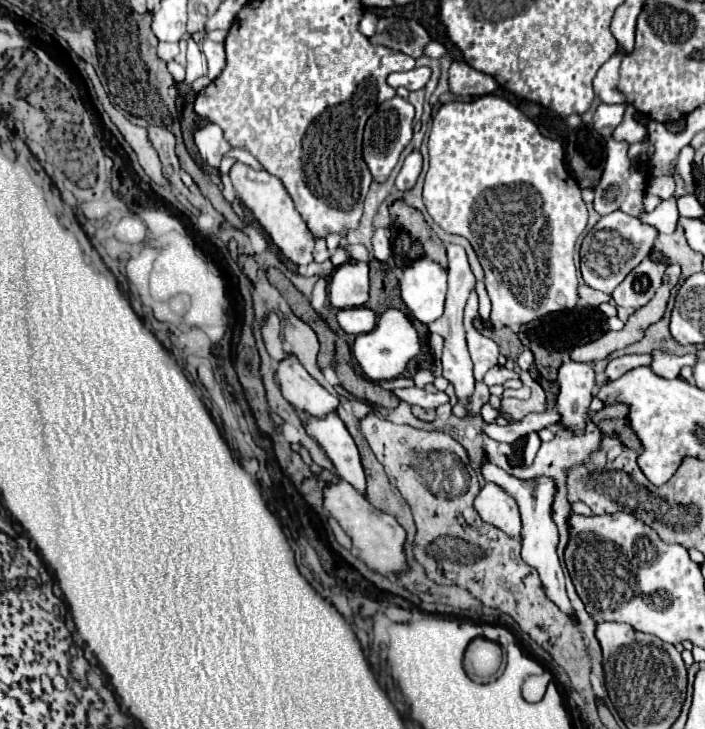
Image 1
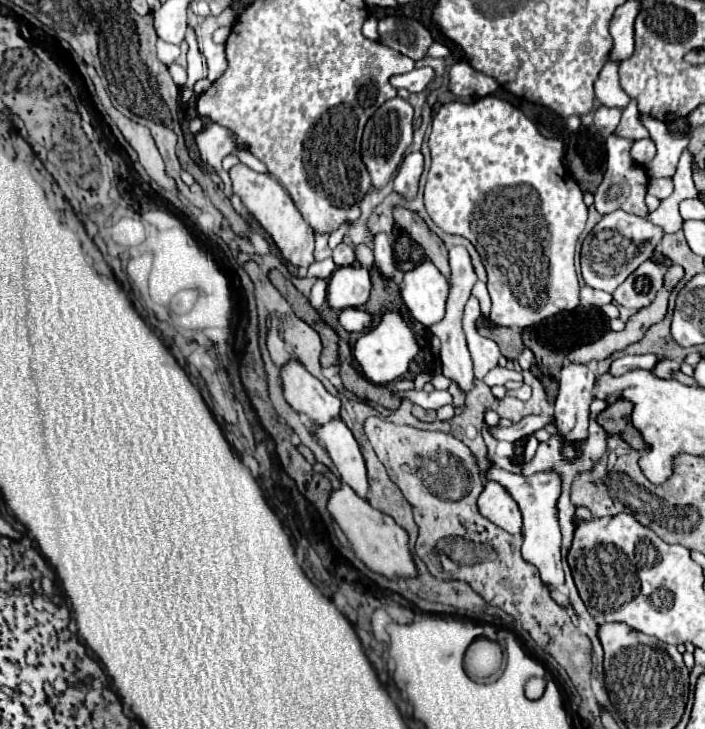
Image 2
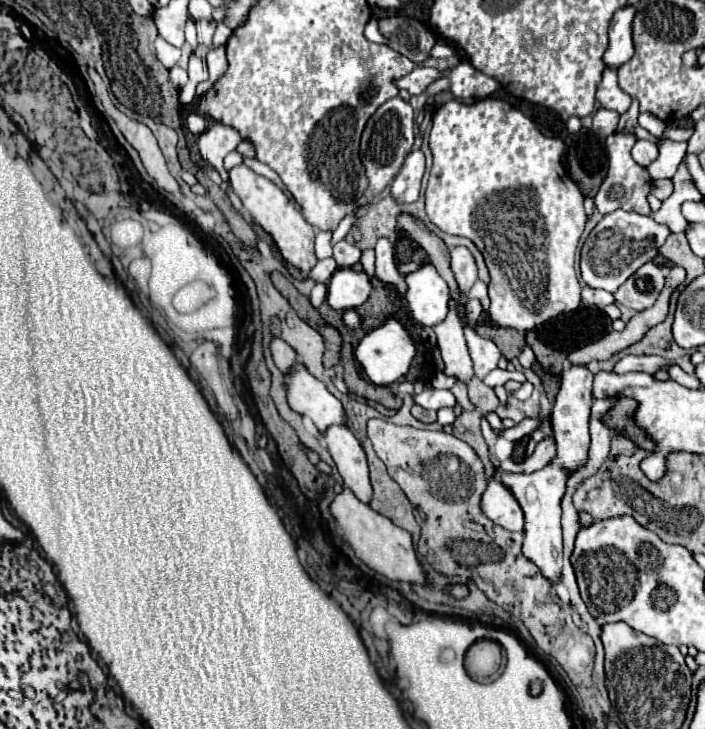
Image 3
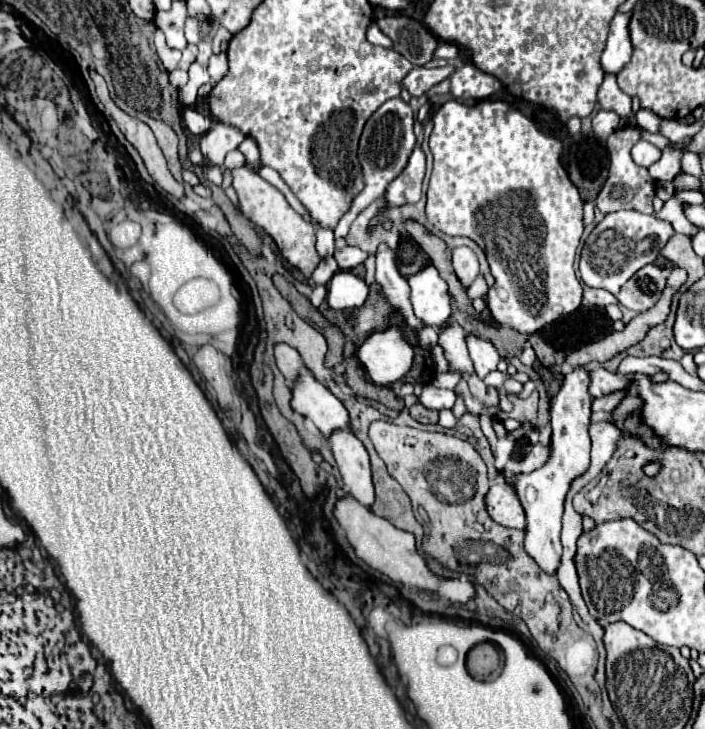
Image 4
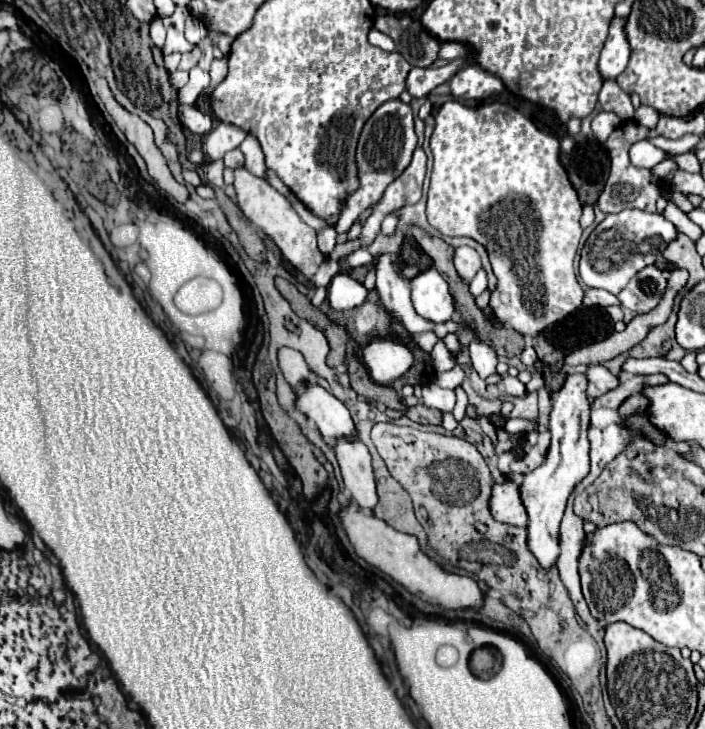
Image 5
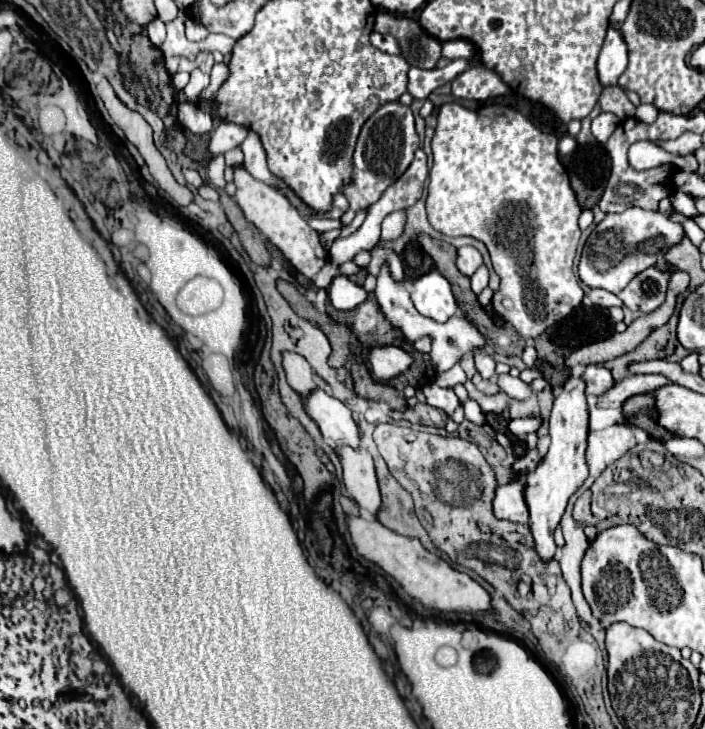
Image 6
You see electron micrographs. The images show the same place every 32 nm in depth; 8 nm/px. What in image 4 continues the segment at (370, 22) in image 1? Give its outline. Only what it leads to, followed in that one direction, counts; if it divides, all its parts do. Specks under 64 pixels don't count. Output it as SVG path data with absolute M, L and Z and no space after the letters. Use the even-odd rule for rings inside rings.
M372 22L372 24L368 26L366 38L368 38L368 42L378 44L378 46L384 46L384 48L390 48L390 46L392 46L392 40L388 40L388 36L384 36L384 34L380 32L380 28L376 26L376 22Z

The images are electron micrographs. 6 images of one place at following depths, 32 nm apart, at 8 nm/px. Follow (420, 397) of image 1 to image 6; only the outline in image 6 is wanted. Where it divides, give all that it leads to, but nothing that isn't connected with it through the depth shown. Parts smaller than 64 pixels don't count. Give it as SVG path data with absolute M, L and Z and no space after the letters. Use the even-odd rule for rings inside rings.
M426 384L422 388L422 394L426 398L426 404L434 406L434 408L440 408L444 410L446 414L452 414L454 408L460 404L454 390L446 390L446 388L440 388L438 384Z

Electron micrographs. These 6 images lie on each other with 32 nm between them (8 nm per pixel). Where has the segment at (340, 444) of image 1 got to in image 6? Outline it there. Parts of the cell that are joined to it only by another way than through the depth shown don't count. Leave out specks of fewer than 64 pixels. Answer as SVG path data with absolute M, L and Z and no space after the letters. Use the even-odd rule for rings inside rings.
M340 446L336 448L336 454L342 464L344 474L344 486L350 494L350 498L364 510L376 516L380 508L380 492L378 492L378 480L374 474L372 456L364 446L352 448L352 446Z

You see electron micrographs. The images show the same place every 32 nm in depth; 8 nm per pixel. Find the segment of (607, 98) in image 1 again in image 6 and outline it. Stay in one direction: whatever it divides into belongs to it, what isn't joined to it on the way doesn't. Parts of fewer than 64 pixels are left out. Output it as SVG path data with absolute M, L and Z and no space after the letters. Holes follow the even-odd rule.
M606 86L600 94L600 106L604 112L616 114L620 120L632 118L636 112L634 104L628 100L626 92L620 86Z

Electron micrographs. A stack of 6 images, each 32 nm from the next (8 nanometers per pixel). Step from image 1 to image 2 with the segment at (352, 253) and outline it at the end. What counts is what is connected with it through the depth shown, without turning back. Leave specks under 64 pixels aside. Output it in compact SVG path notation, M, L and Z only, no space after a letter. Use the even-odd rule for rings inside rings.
M358 244L358 246L354 246L354 250L356 250L356 260L358 260L360 264L364 264L364 266L370 270L370 268L372 268L372 264L374 264L372 250L370 250L368 246L364 246L364 244Z

